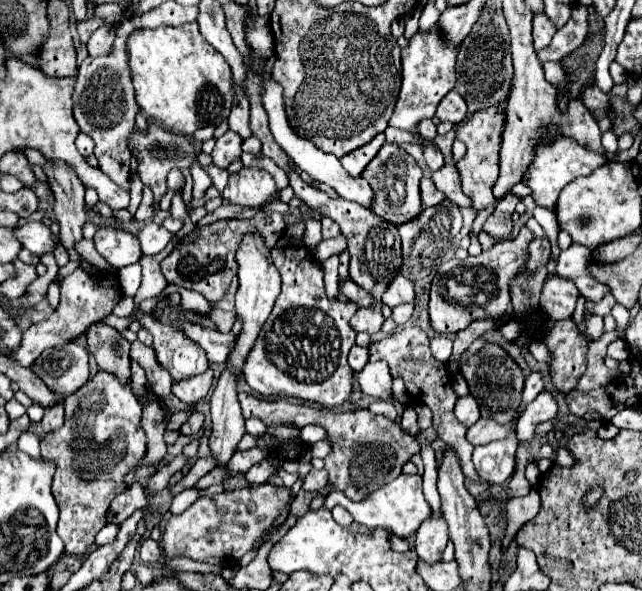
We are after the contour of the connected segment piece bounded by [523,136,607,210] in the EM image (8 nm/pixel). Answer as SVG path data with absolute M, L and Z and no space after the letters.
M557 136L557 140L553 144L537 148L535 160L523 176L523 184L527 184L533 190L533 198L537 202L537 206L543 206L547 210L555 210L557 196L559 196L561 188L565 188L565 184L569 184L571 180L575 180L579 176L589 176L595 168L599 168L605 162L607 162L607 158L603 154L597 154L597 152L591 152L591 150L579 146L571 138Z

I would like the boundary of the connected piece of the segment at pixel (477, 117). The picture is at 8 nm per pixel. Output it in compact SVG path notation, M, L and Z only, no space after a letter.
M489 108L475 112L469 122L461 122L457 130L457 138L467 146L467 154L455 164L461 176L463 192L471 198L475 210L483 210L487 204L495 200L493 196L493 184L499 176L499 146L501 146L501 132L505 126L505 114L503 108Z

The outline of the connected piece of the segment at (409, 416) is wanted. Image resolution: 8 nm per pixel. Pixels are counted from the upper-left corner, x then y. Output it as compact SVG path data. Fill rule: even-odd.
M405 406L405 412L401 416L401 428L409 434L419 434L419 426L417 426L417 414L411 406Z

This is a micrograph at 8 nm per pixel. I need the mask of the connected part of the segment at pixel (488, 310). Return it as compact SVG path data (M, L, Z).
M521 228L515 240L497 242L491 250L465 260L449 260L437 270L429 290L429 320L437 334L455 334L465 330L471 320L501 316L509 306L509 278L527 264L527 246L535 238L529 228Z

